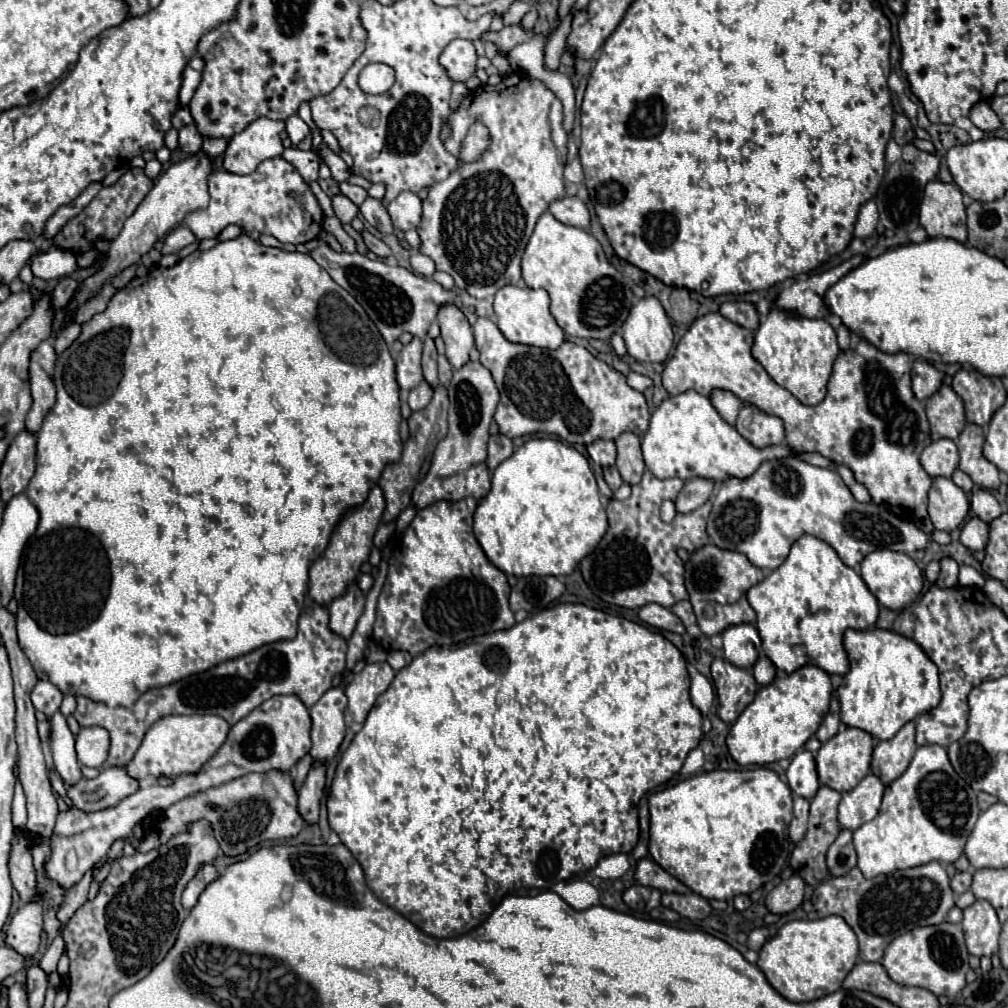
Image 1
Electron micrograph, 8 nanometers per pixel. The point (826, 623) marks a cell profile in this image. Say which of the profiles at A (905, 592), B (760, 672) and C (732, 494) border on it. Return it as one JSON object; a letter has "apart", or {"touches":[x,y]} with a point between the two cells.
{"A":{"touches":[868,587]},"B":{"touches":[771,661]},"C":{"touches":[822,540]}}

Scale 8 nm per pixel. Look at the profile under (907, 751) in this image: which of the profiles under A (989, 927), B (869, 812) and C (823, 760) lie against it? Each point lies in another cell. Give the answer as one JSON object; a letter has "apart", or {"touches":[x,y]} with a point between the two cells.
{"A":"apart","B":{"touches":[879,778]},"C":{"touches":[871,757]}}

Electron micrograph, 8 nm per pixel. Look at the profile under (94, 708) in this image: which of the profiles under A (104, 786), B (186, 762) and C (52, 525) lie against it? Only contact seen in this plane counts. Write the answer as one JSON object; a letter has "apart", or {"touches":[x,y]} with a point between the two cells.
{"A":{"touches":[116,765]},"B":{"touches":[177,714]},"C":{"touches":[199,672]}}

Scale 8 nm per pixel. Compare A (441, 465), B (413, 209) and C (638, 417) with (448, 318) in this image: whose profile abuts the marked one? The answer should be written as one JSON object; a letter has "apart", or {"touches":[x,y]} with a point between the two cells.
{"A":{"touches":[462,365]},"B":"apart","C":{"touches":[473,335]}}

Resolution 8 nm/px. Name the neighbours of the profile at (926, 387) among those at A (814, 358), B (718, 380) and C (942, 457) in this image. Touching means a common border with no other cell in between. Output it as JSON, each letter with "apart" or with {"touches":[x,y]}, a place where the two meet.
{"A":"apart","B":{"touches":[911,384]},"C":"apart"}

